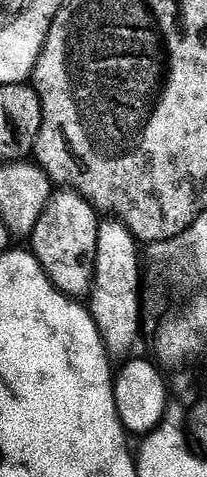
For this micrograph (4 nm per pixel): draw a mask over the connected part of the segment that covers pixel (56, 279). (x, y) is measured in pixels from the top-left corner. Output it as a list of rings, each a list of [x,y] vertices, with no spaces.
[[[58,189],[51,195],[34,231],[29,232],[29,250],[40,261],[48,278],[68,296],[89,296],[90,288],[94,285],[99,222],[100,215],[94,204],[89,203],[80,192]]]

